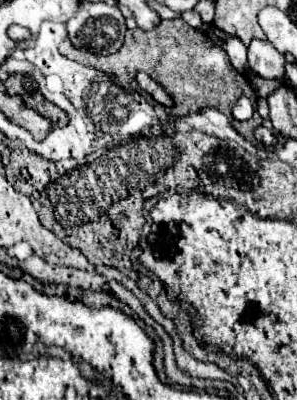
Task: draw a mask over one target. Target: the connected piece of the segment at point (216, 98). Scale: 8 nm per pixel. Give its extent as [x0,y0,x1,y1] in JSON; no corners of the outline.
[59,18,257,118]

